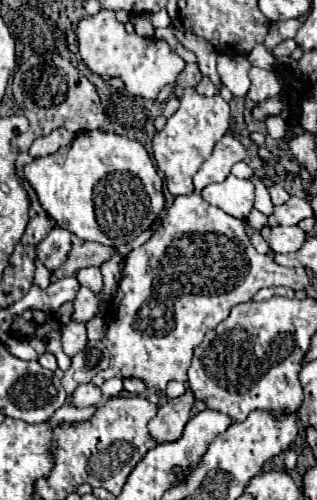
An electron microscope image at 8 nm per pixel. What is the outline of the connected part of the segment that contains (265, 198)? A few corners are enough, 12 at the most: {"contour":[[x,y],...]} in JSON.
{"contour":[[255,174],[254,208],[269,216],[274,205],[267,188]]}

